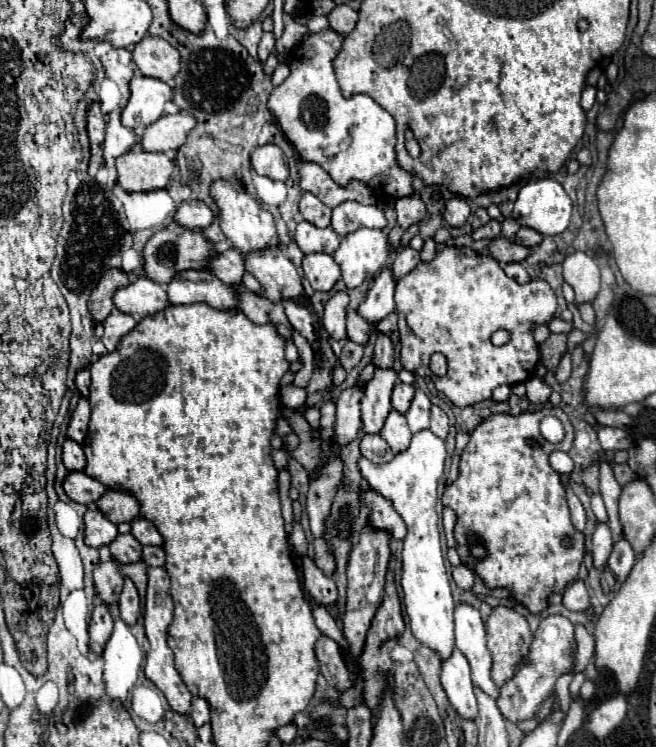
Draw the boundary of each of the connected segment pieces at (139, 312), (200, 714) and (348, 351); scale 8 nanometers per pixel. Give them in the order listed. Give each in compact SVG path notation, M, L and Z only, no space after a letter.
M141 277L129 287L119 289L113 295L113 301L117 309L135 317L151 317L169 307L165 285L159 285L147 277Z
M193 697L193 709L191 709L191 719L195 723L195 727L201 727L203 723L207 723L211 717L211 709L209 703L203 697Z
M347 341L347 345L343 347L343 353L341 353L341 357L339 357L341 365L343 365L347 371L351 371L355 365L359 365L359 361L361 361L361 357L363 357L363 349L365 349L365 347L361 347L361 345L353 343L353 341Z

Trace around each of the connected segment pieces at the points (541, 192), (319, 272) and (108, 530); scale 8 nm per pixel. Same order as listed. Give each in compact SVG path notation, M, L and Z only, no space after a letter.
M551 177L529 181L521 187L513 219L521 227L531 227L541 235L559 235L571 221L573 203L561 183Z
M309 253L303 257L303 273L313 291L331 291L341 277L341 269L333 255Z
M97 507L85 513L85 543L89 547L109 545L117 537L117 525L111 523Z

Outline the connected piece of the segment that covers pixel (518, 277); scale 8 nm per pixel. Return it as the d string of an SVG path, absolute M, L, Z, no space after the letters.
M507 263L507 265L505 265L505 273L507 273L511 279L515 279L517 283L529 283L529 281L531 281L531 277L529 277L529 273L525 271L523 263Z

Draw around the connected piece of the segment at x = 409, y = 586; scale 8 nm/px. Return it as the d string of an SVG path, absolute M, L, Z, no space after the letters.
M429 429L419 431L413 435L411 445L407 451L395 455L389 463L377 465L369 459L359 459L359 471L363 479L381 495L391 499L395 511L407 525L407 535L403 537L403 571L401 571L401 589L403 589L403 603L409 615L409 625L417 641L425 647L433 649L441 661L445 661L453 647L453 597L451 587L443 563L439 529L437 529L437 485L443 477L443 463L445 463L445 441L435 437Z

